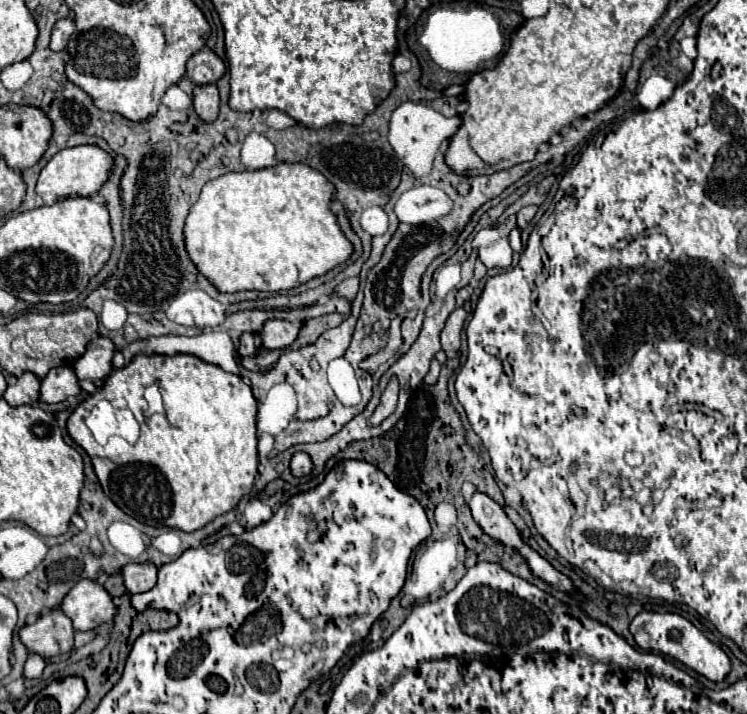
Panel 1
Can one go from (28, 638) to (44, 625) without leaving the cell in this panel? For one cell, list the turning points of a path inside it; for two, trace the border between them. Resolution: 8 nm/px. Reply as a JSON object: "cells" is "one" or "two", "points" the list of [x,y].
{"cells":"one","points":[[36,631]]}

